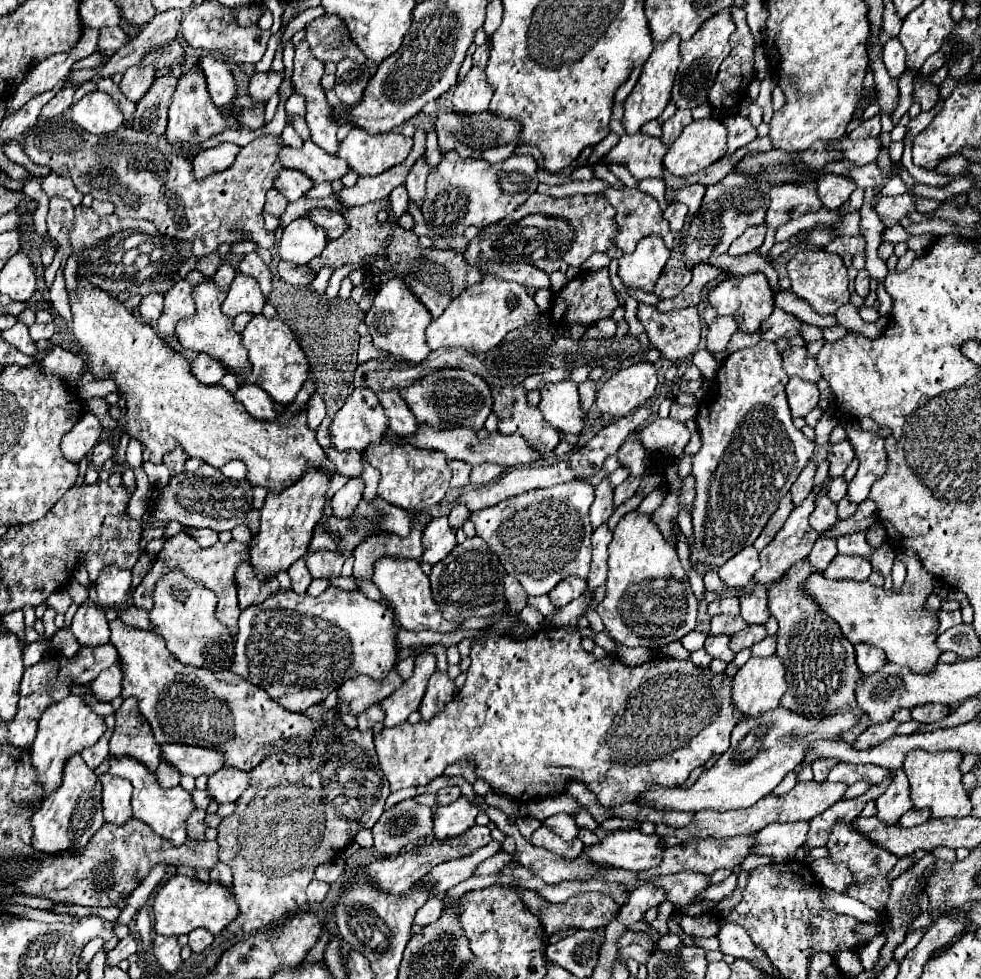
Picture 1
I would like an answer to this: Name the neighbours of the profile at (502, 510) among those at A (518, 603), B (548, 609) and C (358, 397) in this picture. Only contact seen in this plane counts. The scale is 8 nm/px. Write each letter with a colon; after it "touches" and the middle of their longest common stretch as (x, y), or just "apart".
A: touches (519, 581)
B: touches (538, 595)
C: apart

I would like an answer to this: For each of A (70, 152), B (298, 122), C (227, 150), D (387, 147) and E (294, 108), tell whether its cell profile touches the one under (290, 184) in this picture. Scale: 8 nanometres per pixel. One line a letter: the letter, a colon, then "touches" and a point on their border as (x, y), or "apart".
A: touches (274, 177)
B: apart
C: apart
D: apart
E: apart

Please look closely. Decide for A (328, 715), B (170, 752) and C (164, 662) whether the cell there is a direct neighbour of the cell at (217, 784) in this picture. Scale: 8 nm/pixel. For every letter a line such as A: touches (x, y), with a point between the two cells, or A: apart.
A: touches (246, 789)
B: touches (216, 771)
C: touches (237, 768)

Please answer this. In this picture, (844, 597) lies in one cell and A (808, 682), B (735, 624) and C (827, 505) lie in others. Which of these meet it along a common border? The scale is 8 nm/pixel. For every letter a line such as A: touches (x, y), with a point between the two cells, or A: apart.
A: touches (824, 611)
B: apart
C: apart

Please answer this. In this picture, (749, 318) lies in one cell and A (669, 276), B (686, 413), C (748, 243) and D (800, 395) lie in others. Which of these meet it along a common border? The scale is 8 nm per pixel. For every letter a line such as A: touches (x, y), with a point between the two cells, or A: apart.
A: apart
B: apart
C: apart
D: apart

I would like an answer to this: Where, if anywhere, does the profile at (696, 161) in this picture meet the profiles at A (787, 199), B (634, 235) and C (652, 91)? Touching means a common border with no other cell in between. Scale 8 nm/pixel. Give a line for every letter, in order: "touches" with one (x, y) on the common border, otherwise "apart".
A: apart
B: apart
C: apart

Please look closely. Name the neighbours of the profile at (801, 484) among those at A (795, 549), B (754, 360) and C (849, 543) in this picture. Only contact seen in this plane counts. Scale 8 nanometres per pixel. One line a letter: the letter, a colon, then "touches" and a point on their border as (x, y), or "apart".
A: touches (804, 499)
B: touches (798, 476)
C: apart

